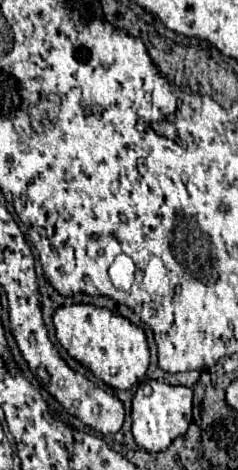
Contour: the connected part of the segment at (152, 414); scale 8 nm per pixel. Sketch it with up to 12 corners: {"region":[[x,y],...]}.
{"region":[[152,379],[132,399],[132,435],[166,451],[192,421],[192,389]]}

